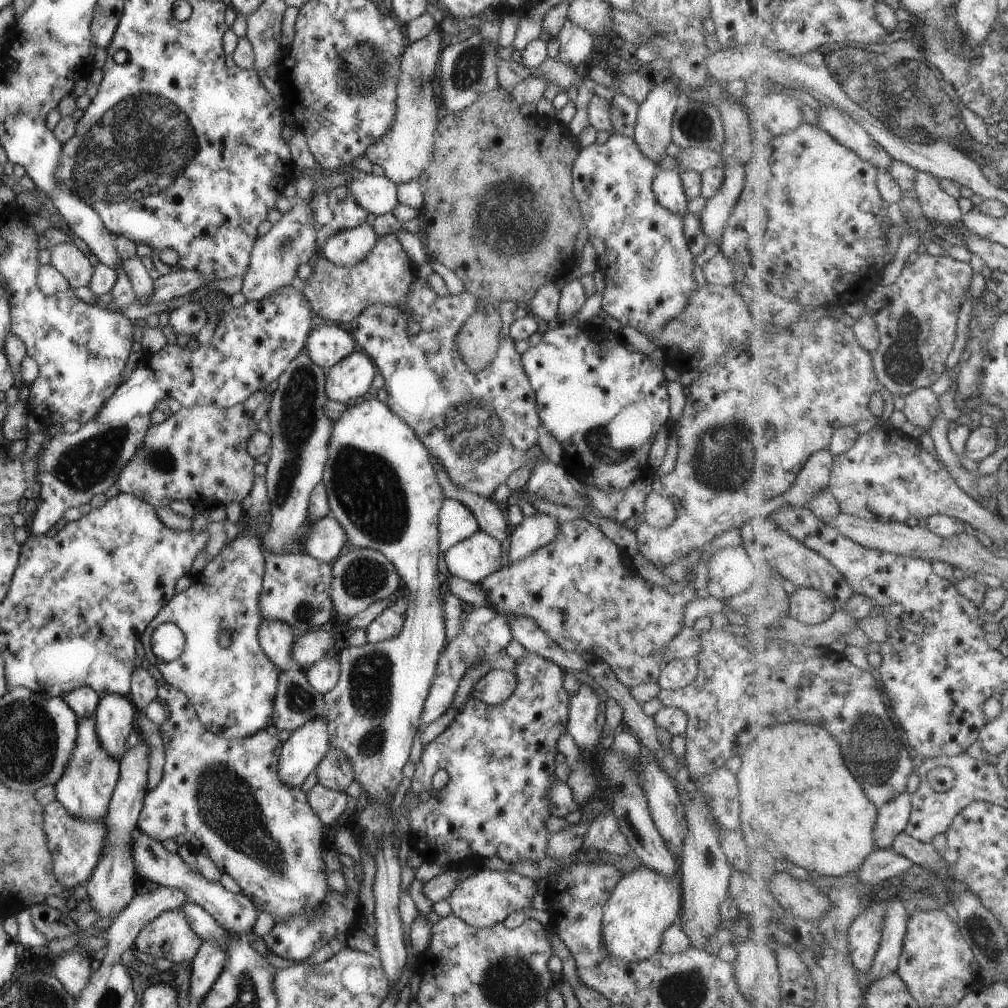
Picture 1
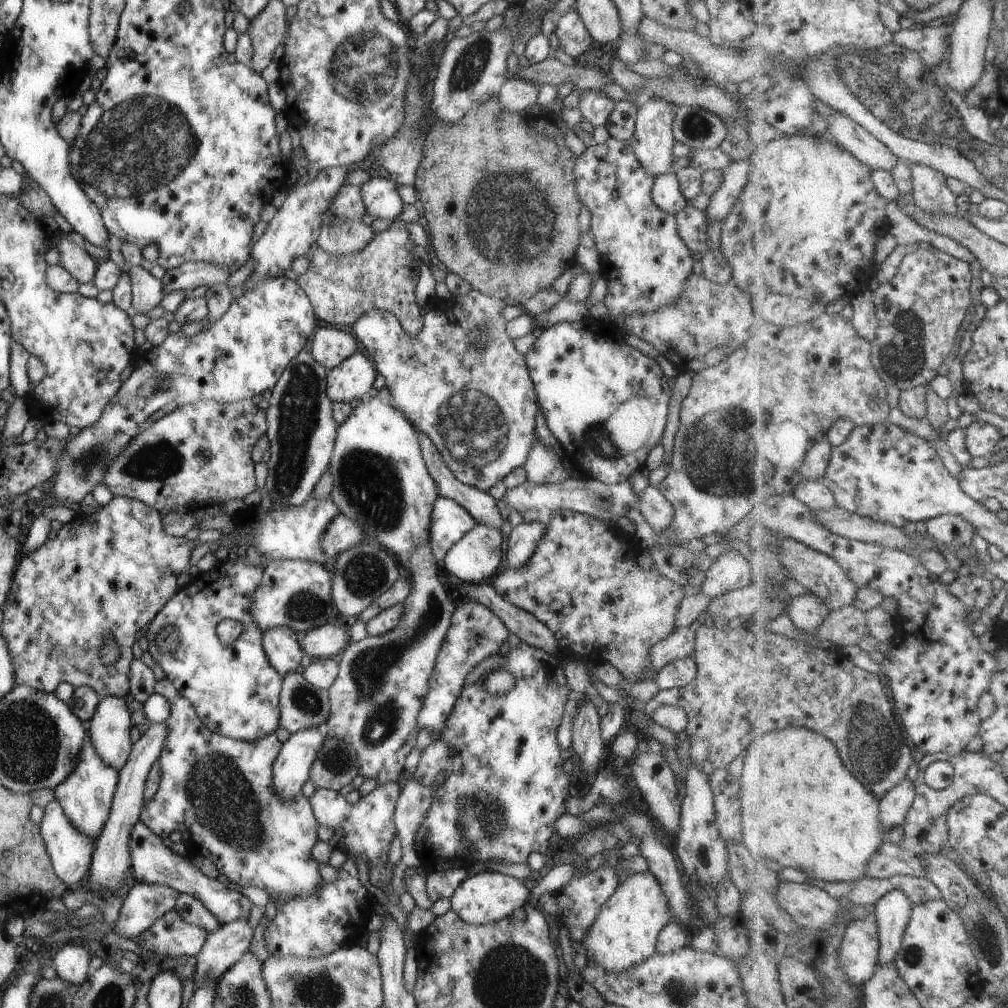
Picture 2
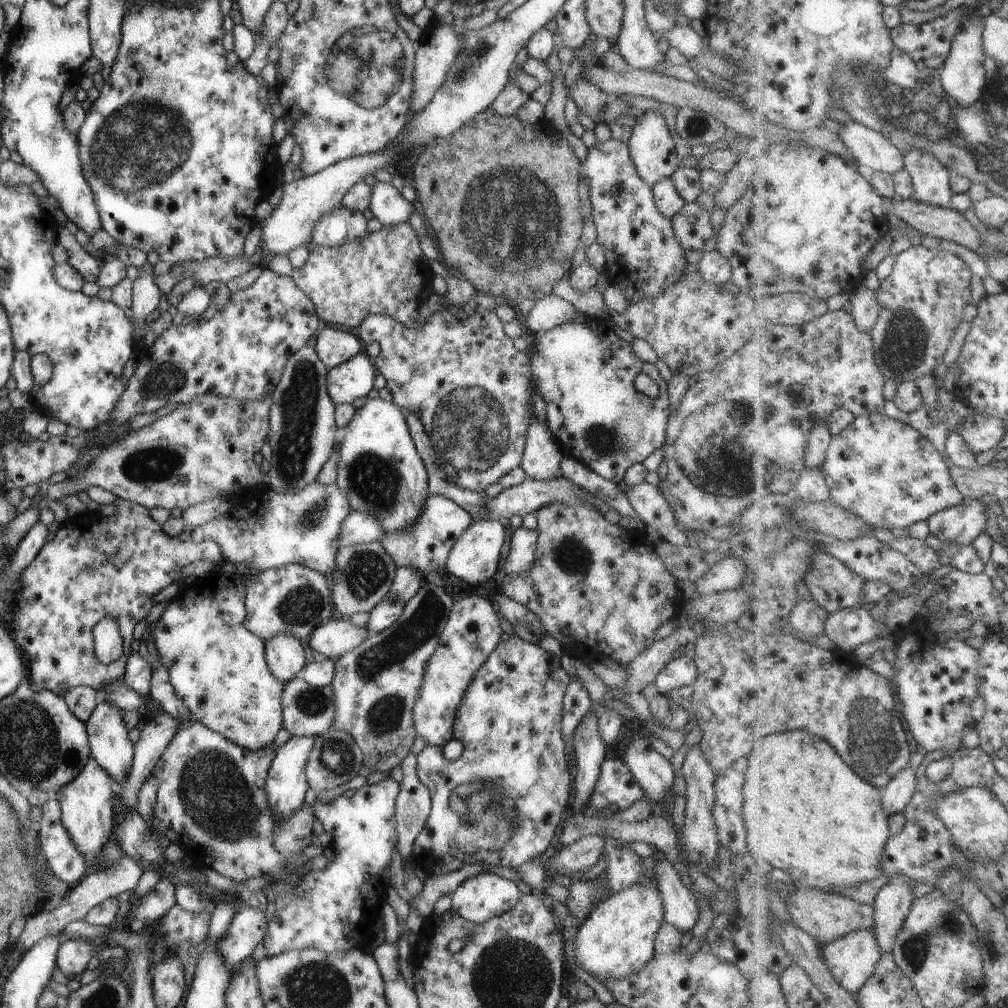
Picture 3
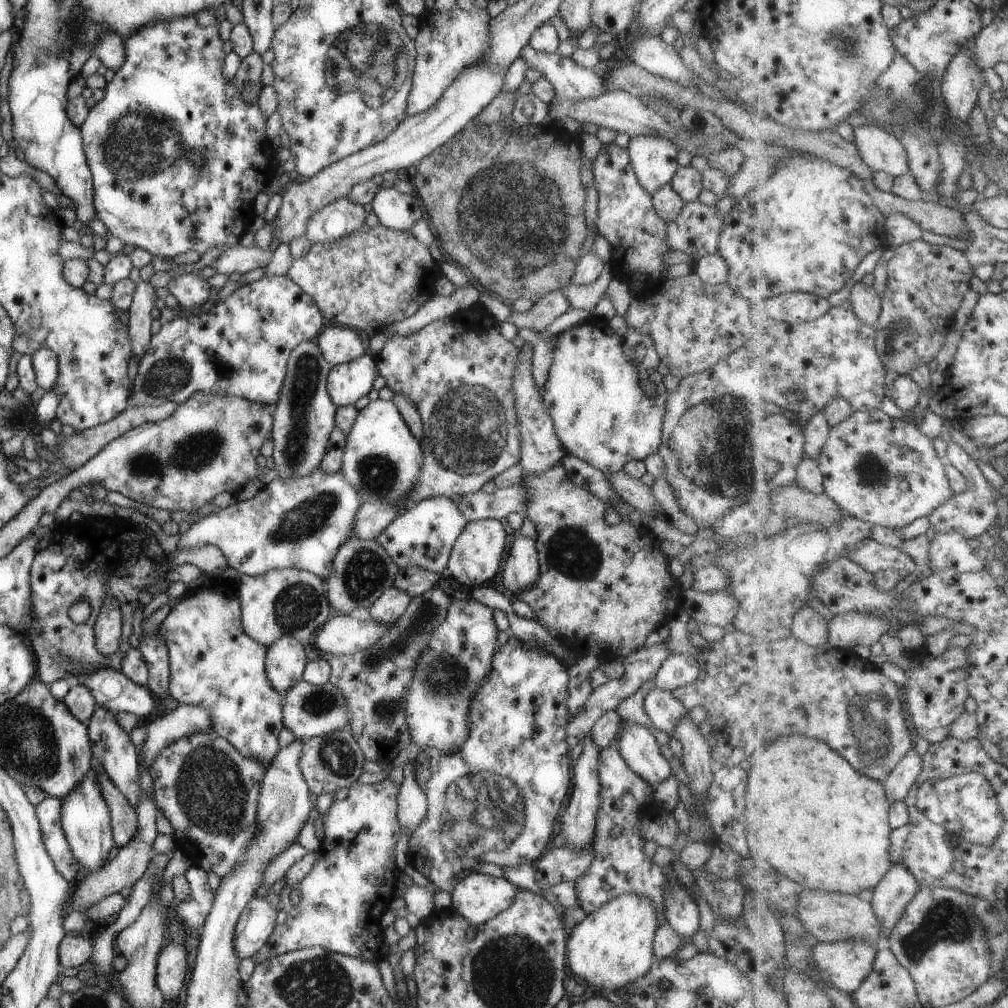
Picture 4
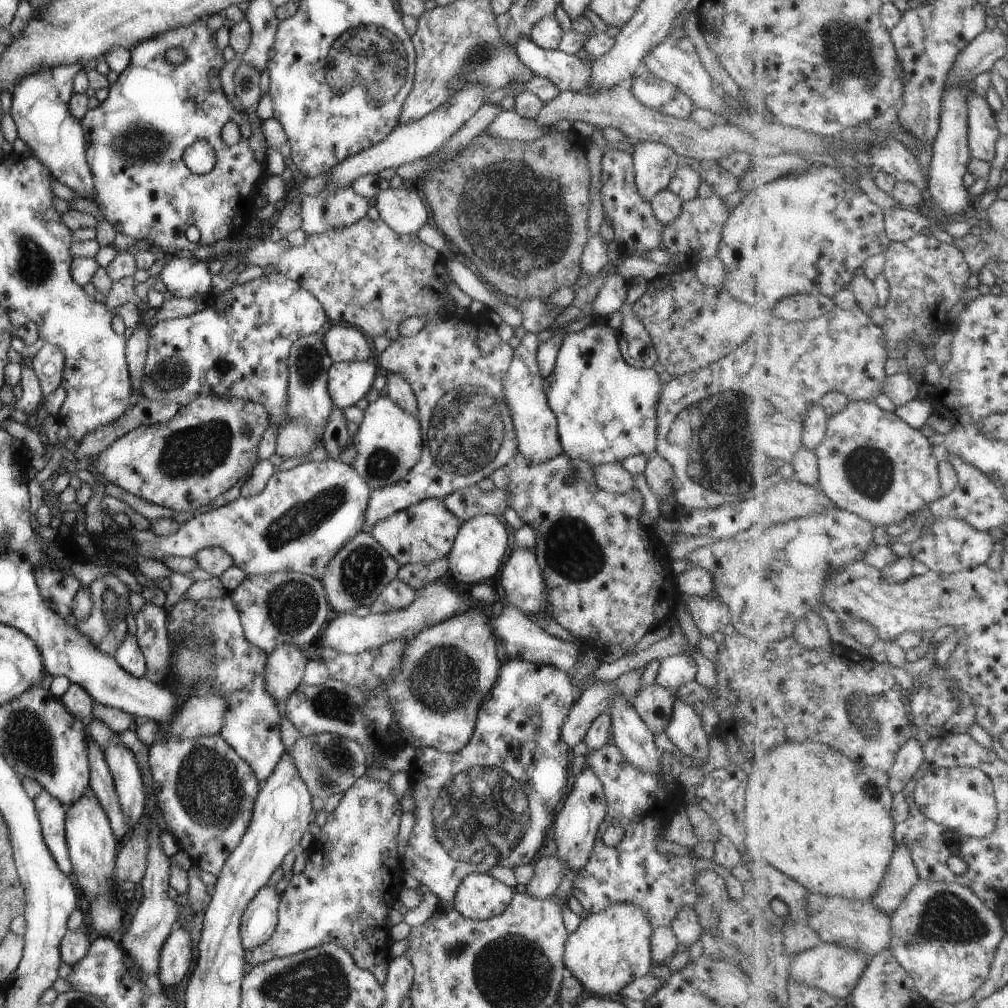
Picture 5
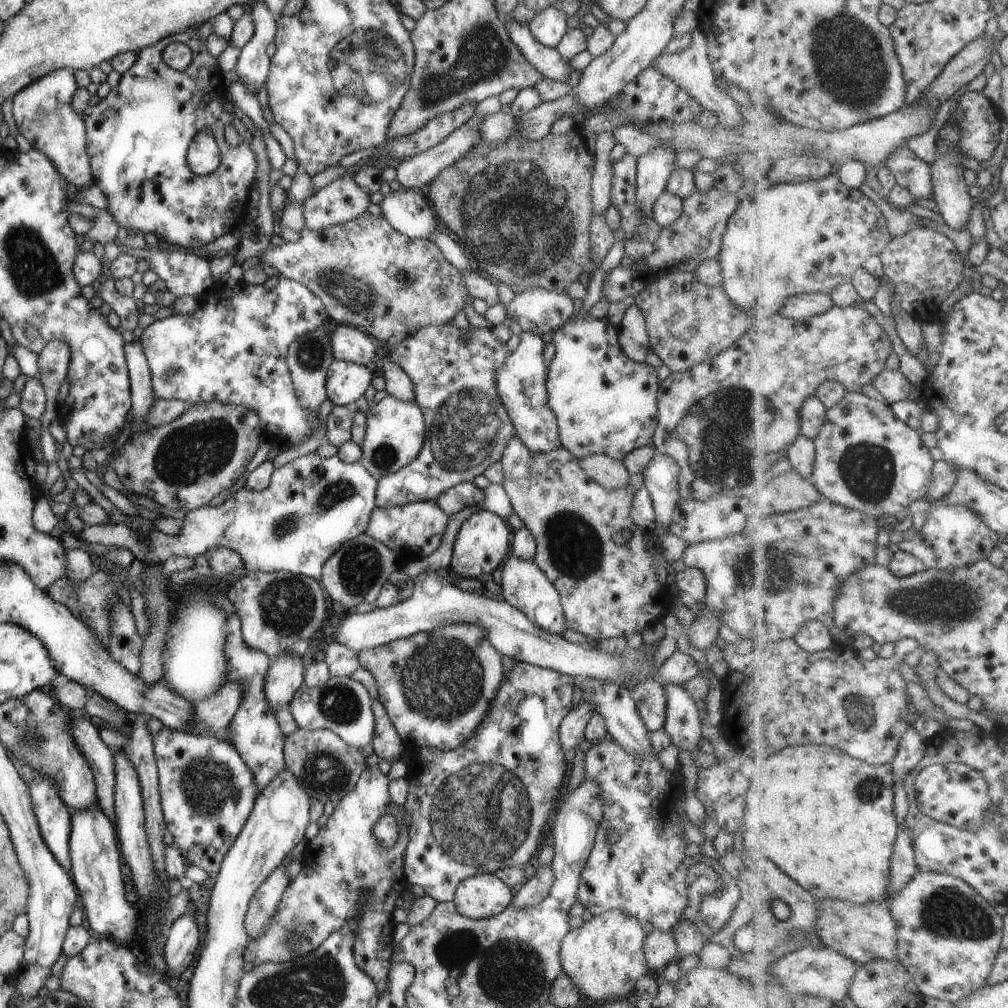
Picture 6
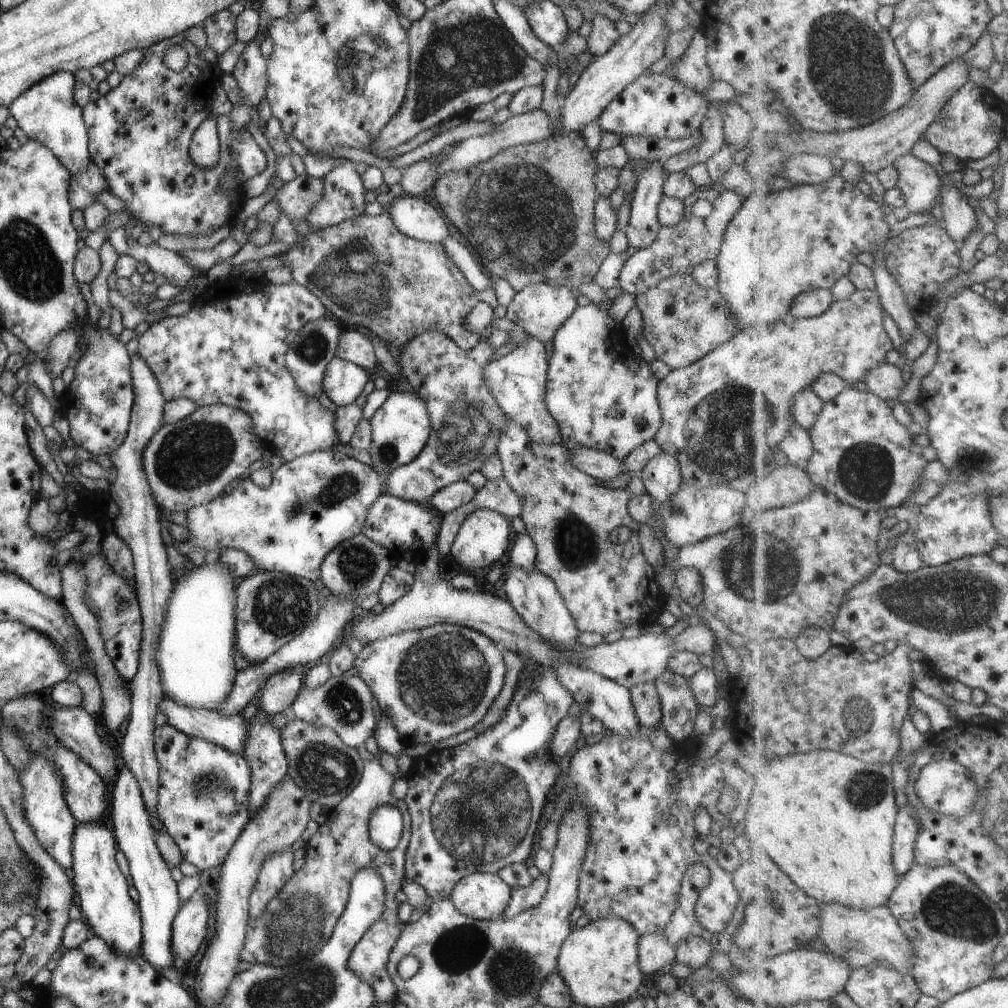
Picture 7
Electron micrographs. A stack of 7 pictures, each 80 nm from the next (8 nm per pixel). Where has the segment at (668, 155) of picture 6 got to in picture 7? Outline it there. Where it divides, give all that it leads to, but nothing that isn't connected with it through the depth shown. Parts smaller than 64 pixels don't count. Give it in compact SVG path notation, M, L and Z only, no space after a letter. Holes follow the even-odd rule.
M662 160L649 161L639 172L629 200L630 215L625 230L628 245L643 248L653 242L659 227L656 208L662 191L665 171Z

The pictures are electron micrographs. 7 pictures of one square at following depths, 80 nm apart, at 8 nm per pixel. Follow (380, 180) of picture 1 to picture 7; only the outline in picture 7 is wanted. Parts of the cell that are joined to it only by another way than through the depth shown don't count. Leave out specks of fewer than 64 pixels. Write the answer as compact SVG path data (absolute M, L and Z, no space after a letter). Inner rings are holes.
M403 194L385 205L391 222L409 238L428 243L441 243L448 235L440 210L433 208L422 196Z

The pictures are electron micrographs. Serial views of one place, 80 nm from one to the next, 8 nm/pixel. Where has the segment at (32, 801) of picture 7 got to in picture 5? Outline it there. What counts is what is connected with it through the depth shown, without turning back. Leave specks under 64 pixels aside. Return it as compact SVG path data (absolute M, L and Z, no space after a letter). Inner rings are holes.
M41 789L41 792L32 801L40 822L43 842L60 871L71 876L72 864L65 840L65 807L57 798L45 792L45 789Z

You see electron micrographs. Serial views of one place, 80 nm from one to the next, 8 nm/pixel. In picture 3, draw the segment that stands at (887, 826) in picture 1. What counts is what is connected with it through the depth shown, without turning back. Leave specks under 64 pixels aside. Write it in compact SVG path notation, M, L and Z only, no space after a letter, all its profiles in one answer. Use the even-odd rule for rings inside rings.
M907 767L887 787L881 790L884 813L891 818L903 813L918 791L918 775Z

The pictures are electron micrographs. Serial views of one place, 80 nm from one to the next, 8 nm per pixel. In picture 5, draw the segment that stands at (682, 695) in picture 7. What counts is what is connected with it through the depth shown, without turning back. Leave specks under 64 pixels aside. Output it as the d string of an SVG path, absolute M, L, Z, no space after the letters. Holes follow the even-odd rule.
M677 696L674 698L672 715L664 732L683 755L705 763L708 735L700 724L700 716L695 714L691 705L685 704Z

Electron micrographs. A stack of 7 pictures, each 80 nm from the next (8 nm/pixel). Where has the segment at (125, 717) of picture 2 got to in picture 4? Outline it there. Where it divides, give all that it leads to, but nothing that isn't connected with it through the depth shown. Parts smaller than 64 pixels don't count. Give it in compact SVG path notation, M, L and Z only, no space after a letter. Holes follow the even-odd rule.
M96 706L86 723L88 739L92 754L92 761L102 766L117 790L128 800L129 806L136 805L139 796L139 774L138 756L135 754L135 747L130 741L130 736L117 723L114 714Z

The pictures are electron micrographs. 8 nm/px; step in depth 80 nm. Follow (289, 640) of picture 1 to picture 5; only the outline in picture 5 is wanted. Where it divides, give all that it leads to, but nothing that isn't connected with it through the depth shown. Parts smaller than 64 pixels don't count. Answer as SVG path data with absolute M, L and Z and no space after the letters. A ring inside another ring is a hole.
M296 643L277 645L268 653L264 666L264 683L273 700L286 700L289 693L302 682L308 657Z

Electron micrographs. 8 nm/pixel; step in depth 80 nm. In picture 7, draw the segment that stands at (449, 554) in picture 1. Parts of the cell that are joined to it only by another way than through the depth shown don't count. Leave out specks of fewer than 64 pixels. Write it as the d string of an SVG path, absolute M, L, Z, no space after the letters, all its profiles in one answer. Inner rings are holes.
M477 509L463 519L450 546L450 554L462 570L487 568L497 562L509 546L509 526L505 518L489 509Z

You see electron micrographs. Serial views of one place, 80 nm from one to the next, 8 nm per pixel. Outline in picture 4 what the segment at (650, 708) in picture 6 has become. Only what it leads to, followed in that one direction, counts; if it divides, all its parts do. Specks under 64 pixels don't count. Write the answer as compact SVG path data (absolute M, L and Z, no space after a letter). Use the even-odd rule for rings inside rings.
M650 690L643 699L643 708L652 726L670 735L686 708L673 698L671 691Z

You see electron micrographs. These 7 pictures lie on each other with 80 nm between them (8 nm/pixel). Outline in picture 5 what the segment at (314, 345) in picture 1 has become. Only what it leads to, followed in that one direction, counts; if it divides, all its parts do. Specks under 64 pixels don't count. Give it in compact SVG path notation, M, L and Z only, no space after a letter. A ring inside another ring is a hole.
M336 324L321 333L322 345L331 362L365 360L371 356L371 345L355 327Z

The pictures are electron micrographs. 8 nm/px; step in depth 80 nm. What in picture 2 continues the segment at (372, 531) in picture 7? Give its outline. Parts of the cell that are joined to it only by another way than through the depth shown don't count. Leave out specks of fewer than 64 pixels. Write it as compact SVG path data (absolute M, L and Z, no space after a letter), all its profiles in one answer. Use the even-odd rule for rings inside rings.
M438 496L432 504L430 514L430 525L428 528L428 549L423 553L434 556L436 563L444 560L448 548L456 543L466 532L469 532L476 525L475 519L468 512L459 506L454 500Z

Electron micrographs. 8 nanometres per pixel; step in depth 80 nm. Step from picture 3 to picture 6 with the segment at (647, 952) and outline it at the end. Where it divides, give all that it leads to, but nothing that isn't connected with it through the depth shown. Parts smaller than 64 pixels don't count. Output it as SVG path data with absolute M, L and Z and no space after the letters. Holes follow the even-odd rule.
M605 911L578 927L569 929L562 938L559 960L562 972L572 981L583 996L591 999L593 1004L608 1003L625 999L625 995L634 992L635 981L646 974L648 966L644 961L643 943L646 932L634 916L621 911Z

